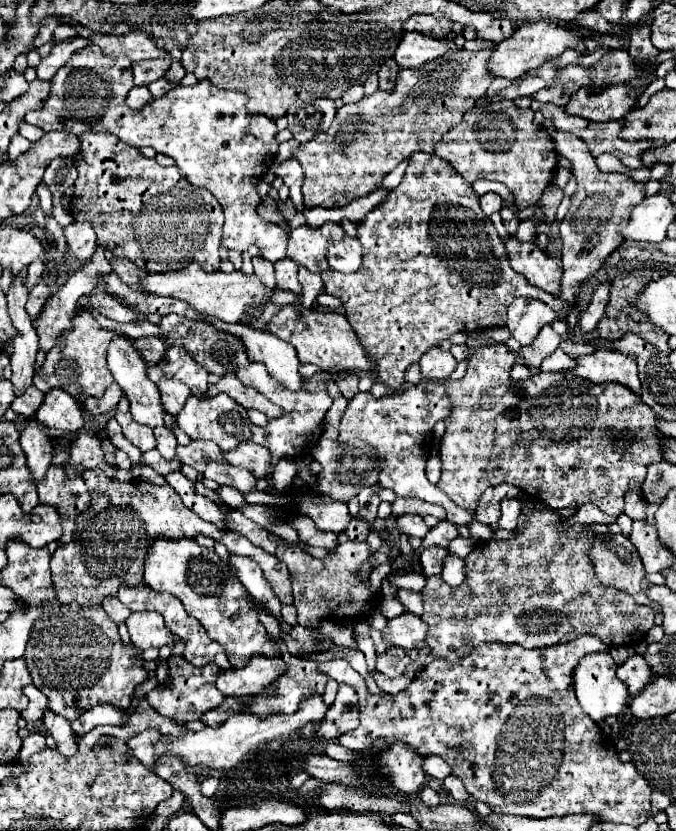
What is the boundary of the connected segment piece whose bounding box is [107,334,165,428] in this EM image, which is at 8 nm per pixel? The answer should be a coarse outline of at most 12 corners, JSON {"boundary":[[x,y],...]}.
{"boundary":[[119,334],[107,366],[149,428],[165,426],[165,406],[131,338]]}

